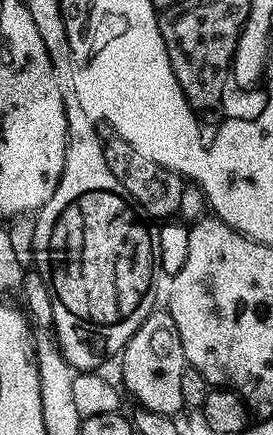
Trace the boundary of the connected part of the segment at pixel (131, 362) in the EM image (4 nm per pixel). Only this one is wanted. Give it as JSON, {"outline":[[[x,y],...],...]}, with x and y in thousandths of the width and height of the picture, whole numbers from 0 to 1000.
{"outline":[[[557,713],[502,766],[487,766],[480,782],[454,793],[443,809],[451,880],[520,943],[634,959],[674,938],[663,922],[663,857],[692,837],[623,713],[593,713]]]}

